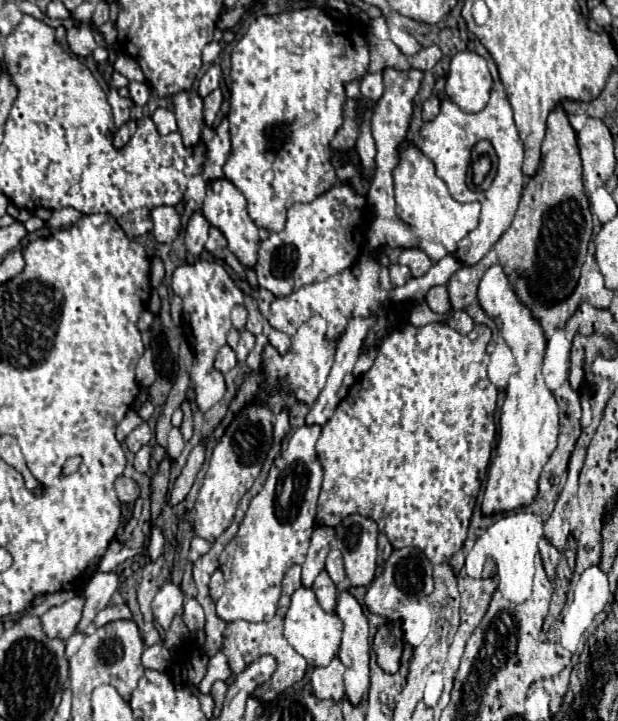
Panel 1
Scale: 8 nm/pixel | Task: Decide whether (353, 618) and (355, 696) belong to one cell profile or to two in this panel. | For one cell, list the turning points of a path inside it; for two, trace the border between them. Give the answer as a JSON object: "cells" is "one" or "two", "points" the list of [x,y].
{"cells":"one","points":[[353,646],[358,676]]}

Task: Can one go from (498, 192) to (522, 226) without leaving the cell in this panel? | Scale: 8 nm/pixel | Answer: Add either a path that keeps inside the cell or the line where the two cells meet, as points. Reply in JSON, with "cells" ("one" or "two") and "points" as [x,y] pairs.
{"cells":"two","points":[[461,265],[471,266],[477,264],[511,226],[521,202],[526,178]]}

